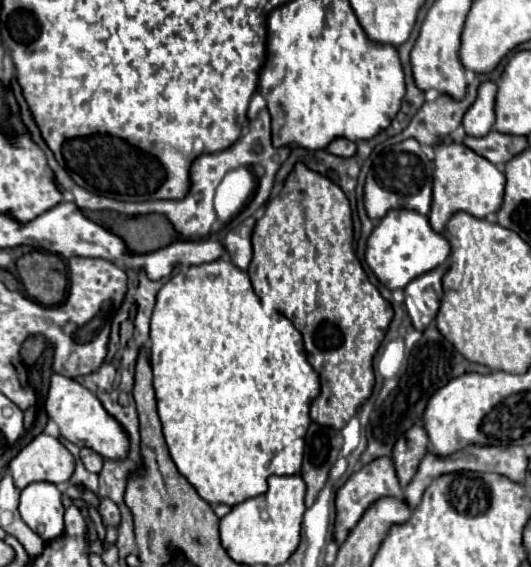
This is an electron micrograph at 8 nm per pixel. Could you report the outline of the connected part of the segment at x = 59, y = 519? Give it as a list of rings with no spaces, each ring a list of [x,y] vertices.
[[[33,482],[21,490],[19,514],[23,522],[45,542],[63,536],[65,508],[61,498],[61,490],[51,482]]]

